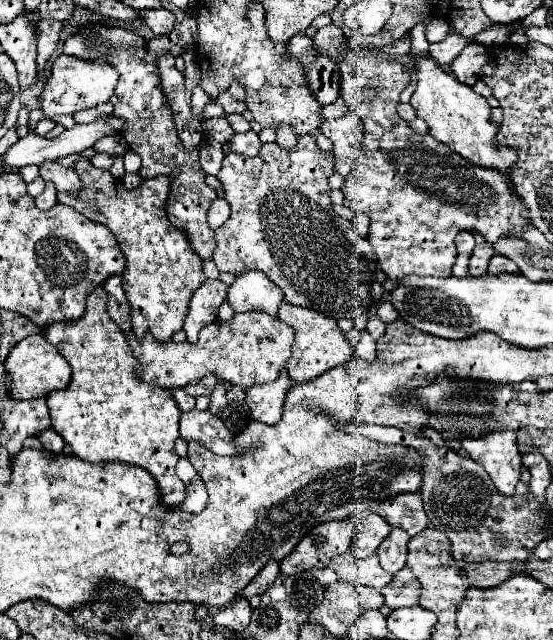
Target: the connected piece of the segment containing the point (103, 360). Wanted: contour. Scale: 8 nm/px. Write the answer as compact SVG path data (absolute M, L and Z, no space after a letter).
M96 288L96 292L92 292L88 296L88 308L82 318L70 320L70 322L48 324L48 328L44 328L46 340L52 342L52 346L56 346L56 350L72 366L70 386L66 390L52 392L46 398L50 418L52 418L52 428L64 438L64 442L70 446L70 450L86 462L102 464L102 462L120 460L120 462L128 462L128 464L148 470L158 484L158 492L162 498L160 502L168 508L172 508L172 506L180 504L186 496L186 486L176 476L176 470L174 470L176 462L180 458L174 452L174 442L180 436L178 420L180 420L182 412L168 390L142 382L142 378L138 374L140 368L134 368L136 358L132 356L132 350L128 348L128 340L126 340L124 332L120 330L120 326L108 316L106 302L108 302L108 294L104 292L104 288Z

